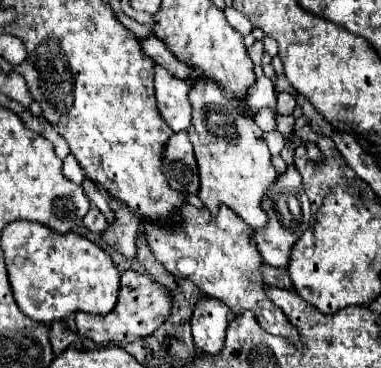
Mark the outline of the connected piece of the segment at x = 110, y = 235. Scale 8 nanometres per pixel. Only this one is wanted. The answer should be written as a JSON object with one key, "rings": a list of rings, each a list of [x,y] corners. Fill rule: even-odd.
{"rings":[[[108,198],[108,204],[116,212],[116,222],[110,224],[110,228],[104,232],[102,240],[112,250],[122,254],[126,260],[132,260],[132,258],[136,258],[136,238],[140,234],[142,222],[136,220],[136,216],[130,214],[128,208],[122,206],[120,202]]]}

